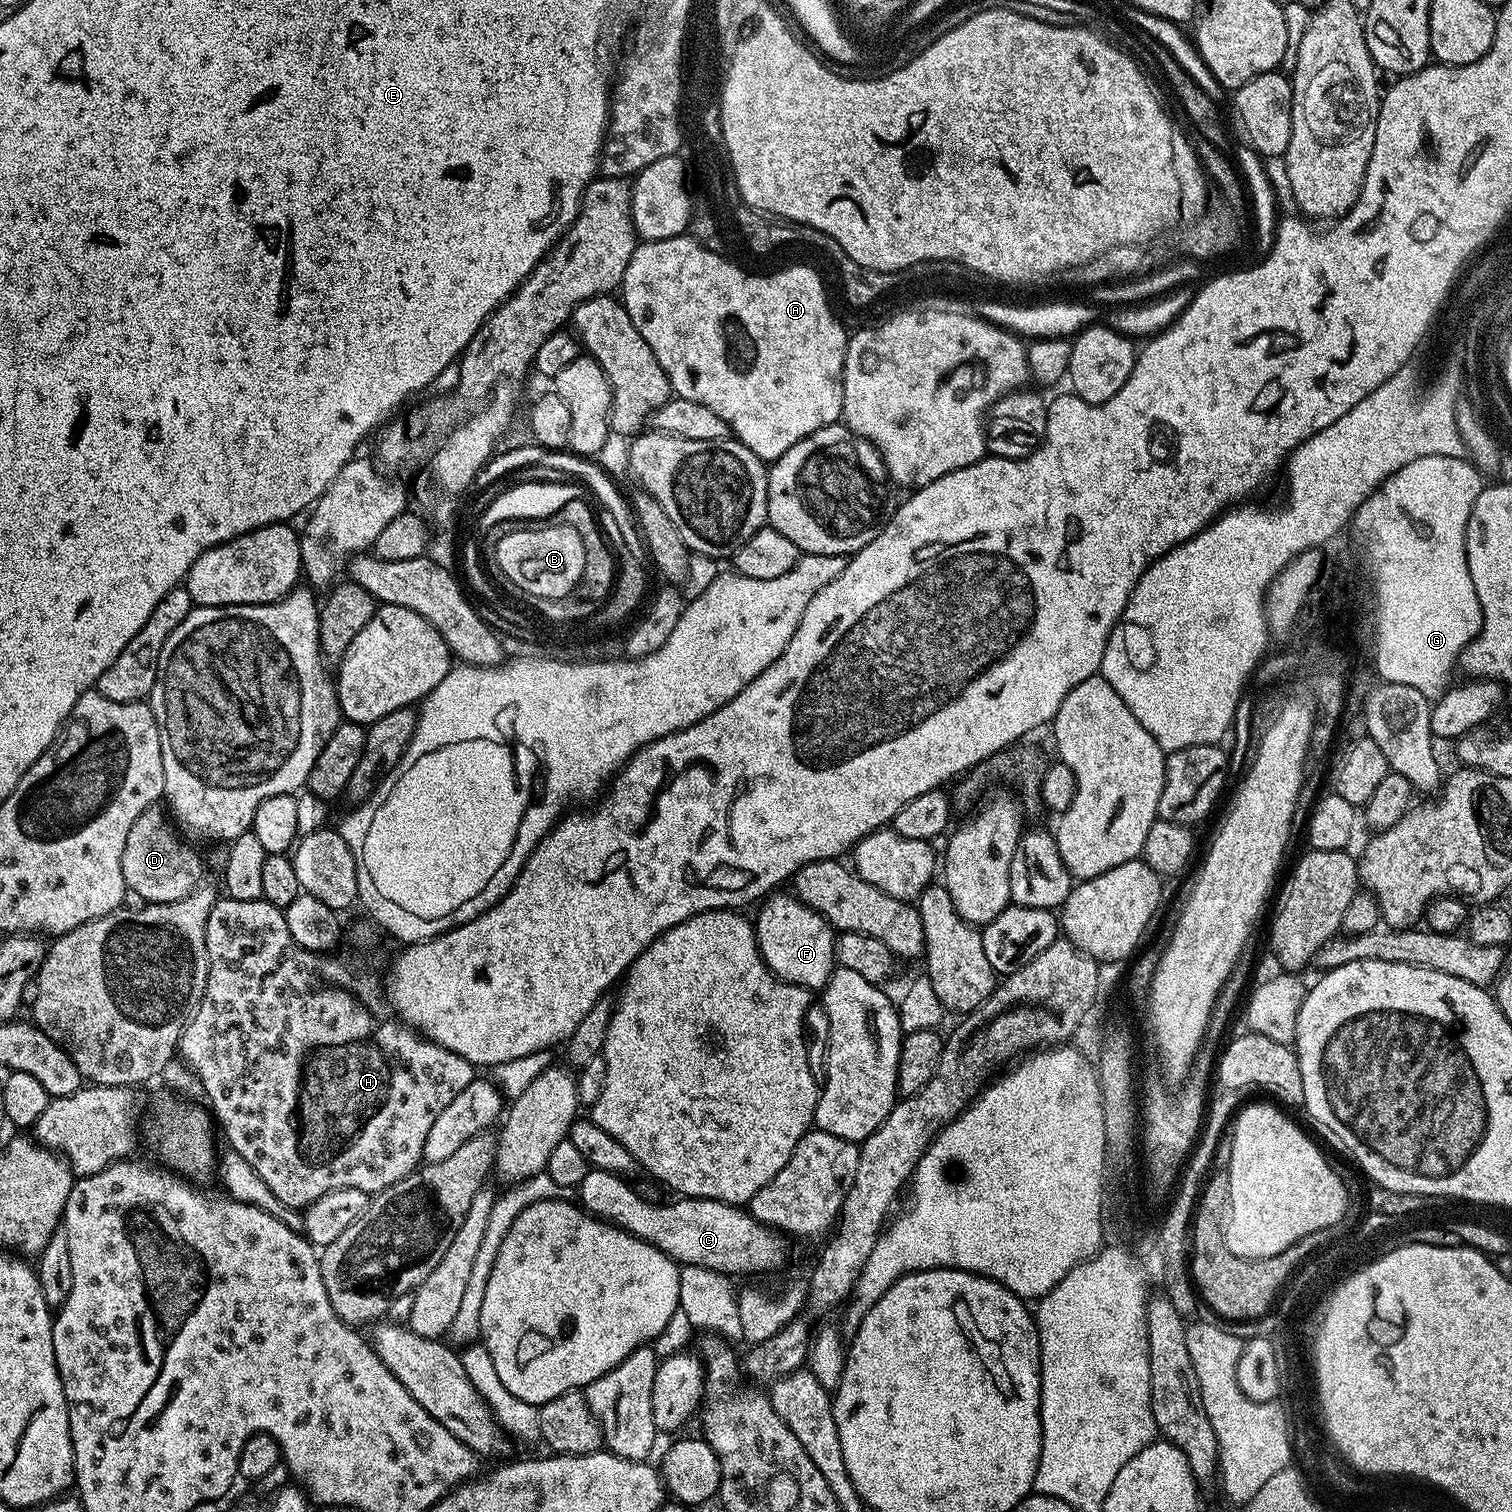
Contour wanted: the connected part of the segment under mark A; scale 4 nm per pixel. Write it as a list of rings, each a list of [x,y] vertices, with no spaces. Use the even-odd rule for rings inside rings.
[[[691,234],[637,243],[618,292],[626,314],[630,314],[630,322],[634,322],[638,334],[646,338],[646,346],[650,346],[654,358],[658,358],[658,366],[662,366],[673,393],[712,410],[722,422],[726,422],[729,433],[735,439],[749,448],[758,459],[771,462],[786,454],[790,446],[802,442],[810,434],[826,426],[837,423],[843,417],[844,359],[850,332],[840,325],[839,318],[832,313],[832,308],[828,305],[828,292],[824,289],[824,280],[814,269],[807,268],[804,264],[792,264],[781,272],[770,273],[769,276],[751,276],[750,273],[743,272],[738,265],[731,264],[726,257],[712,251],[716,250],[701,244]]]

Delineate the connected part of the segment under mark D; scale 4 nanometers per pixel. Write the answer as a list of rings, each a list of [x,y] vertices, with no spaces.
[[[163,807],[145,810],[126,838],[126,850],[122,854],[122,878],[126,886],[142,894],[149,904],[178,902],[178,898],[189,896],[195,888],[201,887],[200,875],[204,868],[200,865],[199,854],[187,842]]]

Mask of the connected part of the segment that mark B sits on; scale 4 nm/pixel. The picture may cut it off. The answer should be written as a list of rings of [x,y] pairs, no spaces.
[[[552,522],[547,526],[527,526],[506,534],[498,542],[495,559],[503,578],[512,582],[516,588],[541,598],[560,599],[573,595],[584,579],[586,546],[582,546],[578,530]]]

